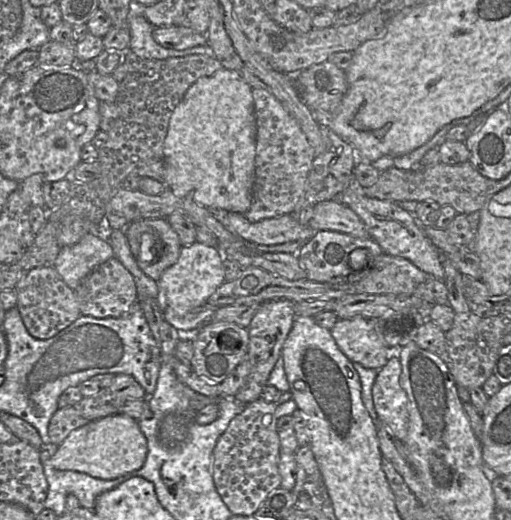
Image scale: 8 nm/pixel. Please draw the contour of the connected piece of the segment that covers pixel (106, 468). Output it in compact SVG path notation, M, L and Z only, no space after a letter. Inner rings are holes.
M118 413L91 421L69 433L58 445L50 462L57 470L75 470L93 477L111 480L140 469L147 457L147 439L138 421Z

